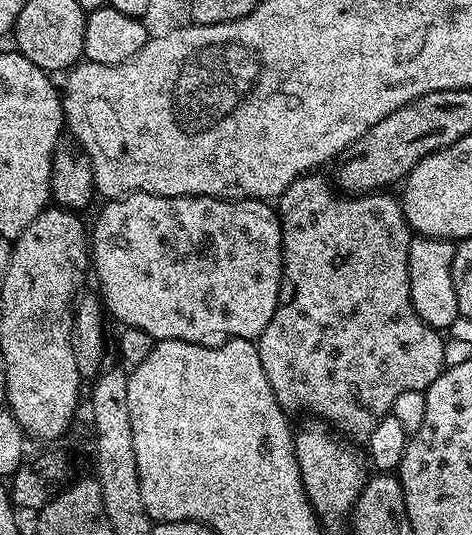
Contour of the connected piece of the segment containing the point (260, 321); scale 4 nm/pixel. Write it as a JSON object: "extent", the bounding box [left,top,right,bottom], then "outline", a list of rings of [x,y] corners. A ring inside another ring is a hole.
{"extent":[90,191,282,343],"outline":[[[135,191],[133,195],[123,195],[121,199],[107,200],[103,205],[105,207],[101,209],[96,224],[90,227],[90,267],[94,275],[96,271],[96,279],[100,282],[98,295],[111,318],[113,315],[124,327],[150,333],[153,341],[177,339],[187,343],[204,343],[211,340],[208,339],[211,335],[259,340],[266,325],[270,325],[270,317],[274,317],[282,281],[282,229],[277,208],[271,202],[262,199],[215,199],[209,195],[162,197]]]}

